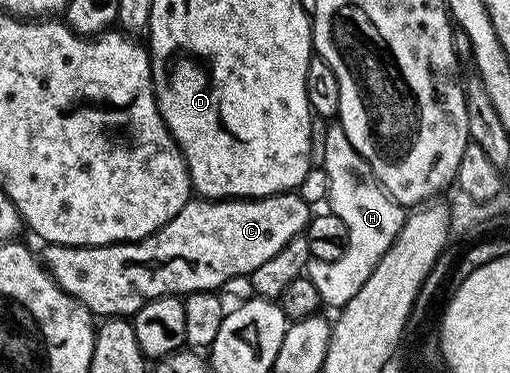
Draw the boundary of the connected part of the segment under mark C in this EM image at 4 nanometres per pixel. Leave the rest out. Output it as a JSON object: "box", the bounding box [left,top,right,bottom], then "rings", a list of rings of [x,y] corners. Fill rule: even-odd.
{"box":[43,191,311,318],"rings":[[[296,191],[278,192],[275,196],[258,196],[252,200],[190,198],[183,206],[183,210],[179,210],[179,214],[175,214],[175,218],[171,218],[171,222],[167,222],[159,231],[153,232],[147,238],[132,240],[129,244],[104,244],[103,246],[95,246],[94,248],[76,248],[75,246],[67,246],[66,244],[45,244],[43,248],[45,250],[45,256],[43,252],[43,263],[45,269],[55,278],[57,285],[79,302],[83,302],[83,306],[87,306],[87,310],[92,312],[94,317],[129,318],[147,302],[151,302],[160,296],[181,296],[190,292],[212,292],[214,290],[221,290],[221,287],[228,280],[233,280],[236,276],[252,277],[259,270],[259,266],[263,266],[263,262],[271,262],[271,258],[275,258],[275,254],[286,251],[292,245],[289,243],[296,236],[300,237],[304,233],[306,226],[309,224],[310,215],[311,205]]]}

